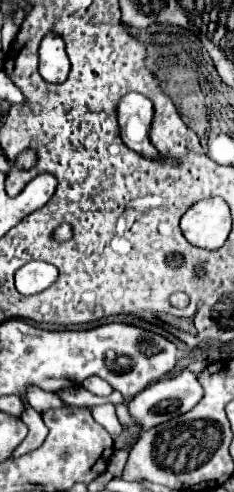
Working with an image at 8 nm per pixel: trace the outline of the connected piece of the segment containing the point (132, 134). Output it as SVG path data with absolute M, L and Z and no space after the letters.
M128 93L118 103L118 123L122 131L122 141L142 157L158 161L160 153L156 153L148 139L152 115L152 101L140 93Z

